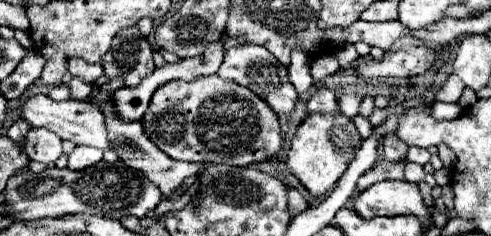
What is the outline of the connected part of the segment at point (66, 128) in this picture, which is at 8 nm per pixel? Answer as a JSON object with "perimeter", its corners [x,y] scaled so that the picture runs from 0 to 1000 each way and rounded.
{"perimeter":[[[67,403],[55,428],[47,428],[35,453],[35,479],[43,504],[51,504],[63,538],[92,538],[108,564],[116,564],[124,589],[141,589],[153,614],[185,614],[206,640],[226,640],[230,614],[218,589],[218,530],[210,504],[210,479],[193,436],[185,428],[104,428],[96,403]]]}

